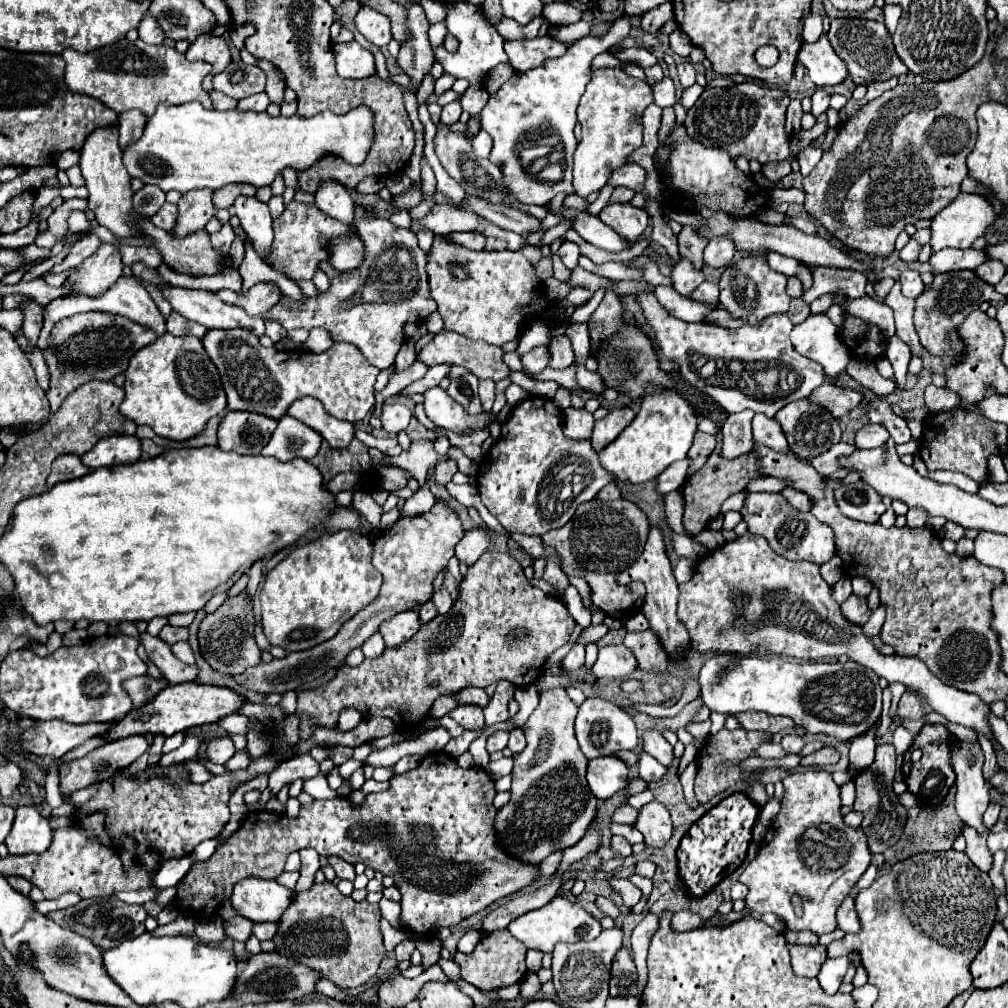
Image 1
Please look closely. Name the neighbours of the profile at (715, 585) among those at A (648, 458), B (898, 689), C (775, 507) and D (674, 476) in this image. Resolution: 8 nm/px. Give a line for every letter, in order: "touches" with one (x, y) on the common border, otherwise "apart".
A: apart
B: touches (900, 683)
C: touches (779, 553)
D: apart

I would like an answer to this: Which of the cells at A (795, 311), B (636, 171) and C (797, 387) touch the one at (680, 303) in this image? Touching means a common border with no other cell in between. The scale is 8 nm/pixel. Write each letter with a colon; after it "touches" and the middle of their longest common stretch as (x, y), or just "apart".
A: apart
B: apart
C: touches (671, 315)

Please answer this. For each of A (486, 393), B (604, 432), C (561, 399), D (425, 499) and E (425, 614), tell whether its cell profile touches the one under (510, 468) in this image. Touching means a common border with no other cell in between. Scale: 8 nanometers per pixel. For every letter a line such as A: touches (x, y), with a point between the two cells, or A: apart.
A: apart
B: touches (592, 445)
C: touches (556, 405)
D: apart
E: apart

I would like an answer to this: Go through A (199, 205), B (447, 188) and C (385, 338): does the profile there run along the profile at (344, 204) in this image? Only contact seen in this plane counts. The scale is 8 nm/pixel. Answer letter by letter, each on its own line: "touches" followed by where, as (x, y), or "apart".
A: apart
B: apart
C: touches (353, 213)

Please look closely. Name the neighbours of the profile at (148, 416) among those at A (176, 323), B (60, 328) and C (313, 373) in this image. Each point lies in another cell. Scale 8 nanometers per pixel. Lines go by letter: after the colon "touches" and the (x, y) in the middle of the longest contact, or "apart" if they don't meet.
A: touches (184, 335)
B: touches (137, 351)
C: touches (218, 372)

